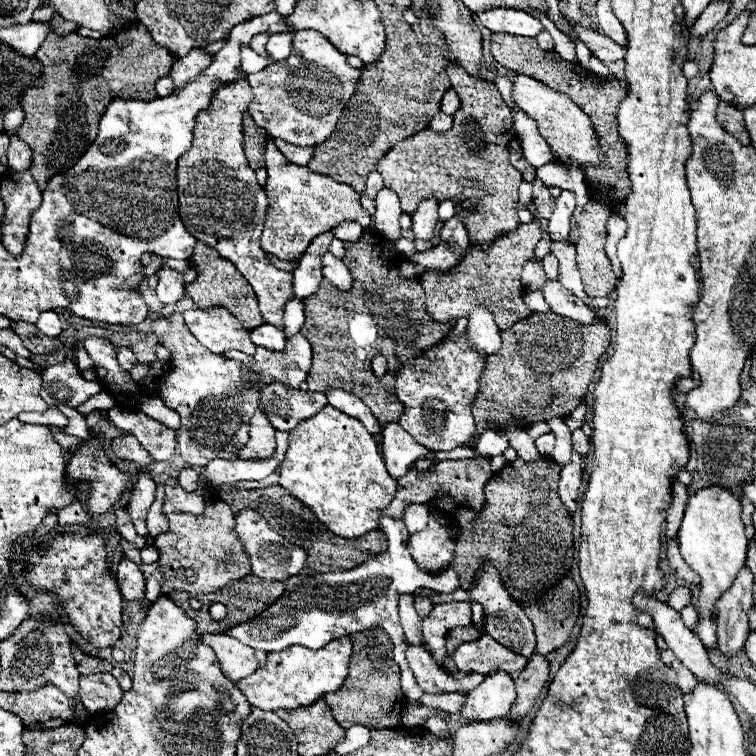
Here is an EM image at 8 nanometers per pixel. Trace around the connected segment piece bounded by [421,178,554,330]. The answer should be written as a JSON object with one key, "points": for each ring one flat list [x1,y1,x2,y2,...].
{"points":[[536,178,532,185,533,203,528,206,528,210,533,214,533,220,529,224,519,224,513,232,501,234,489,248,471,244,461,264,457,264,457,268,451,268,449,272,429,270,421,276,421,286,425,288,427,296,427,308,435,320,449,322,467,318,475,308,483,306,495,316,499,330,507,330,515,322,531,314,529,306,523,302,525,290,521,284,521,268,531,258,535,258,535,246,543,236,541,220,548,220,554,210,554,198,545,184]]}

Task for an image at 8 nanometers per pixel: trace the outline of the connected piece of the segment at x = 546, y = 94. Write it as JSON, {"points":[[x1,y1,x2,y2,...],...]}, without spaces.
{"points":[[515,76,513,78,513,100,523,112,529,112,533,120,537,120,537,128,545,142,551,146,551,150,557,154,557,160,565,166,597,166,601,148,599,138,593,132,593,124,589,116,565,94,559,94,551,88,547,88,543,82,537,82,529,76]]}

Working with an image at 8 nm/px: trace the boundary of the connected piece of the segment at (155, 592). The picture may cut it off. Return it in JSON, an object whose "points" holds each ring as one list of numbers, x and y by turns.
{"points":[[159,568,147,578,145,598,147,598,149,602,155,602,155,600,159,598,159,594,161,594,161,580,163,580,163,576,161,576,161,570,159,570]]}

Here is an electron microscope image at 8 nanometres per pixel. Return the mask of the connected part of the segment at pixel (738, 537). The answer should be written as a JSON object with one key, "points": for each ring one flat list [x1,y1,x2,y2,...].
{"points":[[705,488,689,496,685,516,679,528,679,548,685,562,701,576,699,588,699,606,701,606,701,620,693,630,705,648,717,646,715,636,715,618,713,606,715,600,729,590,737,572,745,566,747,556,747,534,745,524,741,522,741,498,731,488]]}

